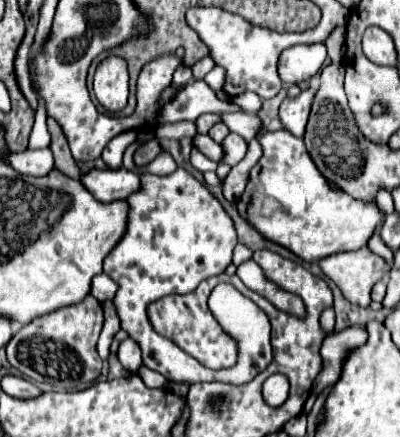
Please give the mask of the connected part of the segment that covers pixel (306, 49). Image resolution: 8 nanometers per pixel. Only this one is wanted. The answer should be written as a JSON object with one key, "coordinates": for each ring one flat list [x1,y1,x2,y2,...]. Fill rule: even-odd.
{"coordinates":[[302,44,284,50,278,66,282,84,298,84,310,80,316,72,320,72,324,60,326,60,324,44,308,44,308,46]]}

